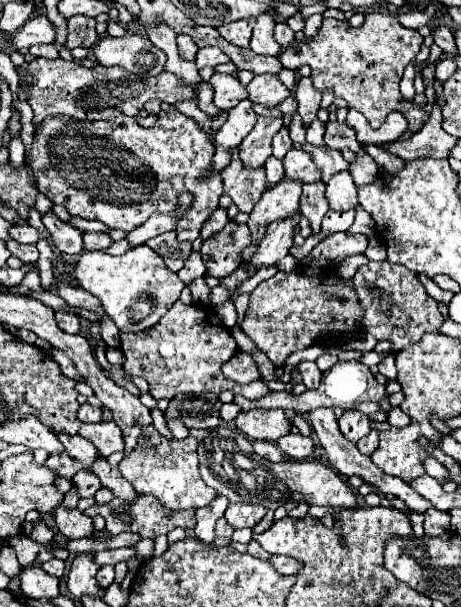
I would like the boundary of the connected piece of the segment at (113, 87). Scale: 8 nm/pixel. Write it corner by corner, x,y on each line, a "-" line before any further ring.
40,59
40,63
24,63
20,69
24,69
30,77
32,83
24,83
22,89
28,93
28,103
32,105
34,119
32,125
40,127
46,117
56,117
56,115
68,115
72,119
88,119
88,121
98,121
98,119
114,119
120,115
136,117
144,103
148,99
160,99
170,105
188,99
188,97
198,97
202,111
206,111
210,117
218,117
218,107
214,107
212,97
214,93
210,91
208,83
200,83
198,91
188,89
182,85
182,81
176,75
170,73
160,73
160,75
134,75
130,71
122,71
120,67
94,67
86,69
84,65
78,65
74,61
64,61
64,59

